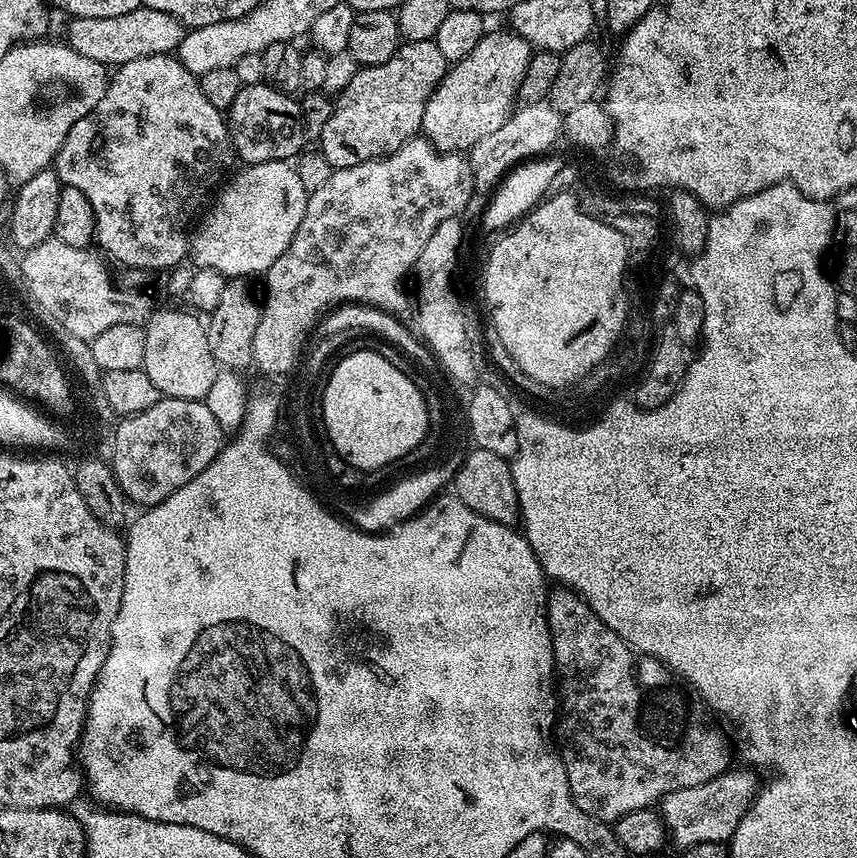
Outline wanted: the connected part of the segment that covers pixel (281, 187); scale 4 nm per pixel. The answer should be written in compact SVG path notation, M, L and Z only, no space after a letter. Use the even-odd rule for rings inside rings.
M287 160L250 164L241 169L240 173L237 171L215 193L216 205L212 209L211 207L207 209L208 217L201 222L200 229L197 232L195 229L190 236L191 263L194 262L196 268L218 270L218 274L222 274L225 278L253 278L252 276L259 277L267 273L268 268L274 266L278 258L282 258L286 246L290 246L302 222L302 214L306 214L308 201L308 192L302 186L295 167Z

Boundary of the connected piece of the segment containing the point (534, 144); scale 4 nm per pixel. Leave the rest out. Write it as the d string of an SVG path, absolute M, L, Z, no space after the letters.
M551 103L525 104L513 111L506 126L499 128L494 134L482 138L470 149L470 163L472 165L472 179L475 187L491 189L499 185L505 176L521 162L531 161L541 154L547 153L547 148L556 144L556 139L565 131L565 117L560 111L552 107Z

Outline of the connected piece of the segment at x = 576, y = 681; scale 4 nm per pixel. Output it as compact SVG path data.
M556 586L549 591L548 628L552 632L552 649L558 665L558 708L562 713L558 720L558 751L560 757L564 759L566 778L570 782L574 802L587 816L592 816L595 820L615 822L632 811L642 811L643 808L659 805L664 796L673 794L674 791L696 787L729 770L727 738L718 729L711 728L698 713L692 712L688 716L688 708L684 705L685 689L682 687L681 681L665 666L662 660L656 660L652 656L642 656L633 651L622 636L614 634L614 630L610 630L610 626L606 626L605 620L598 619L592 613L591 604L577 596L573 589L567 586Z

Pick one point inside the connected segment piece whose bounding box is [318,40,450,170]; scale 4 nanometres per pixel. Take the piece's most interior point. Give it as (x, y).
(382, 107)

